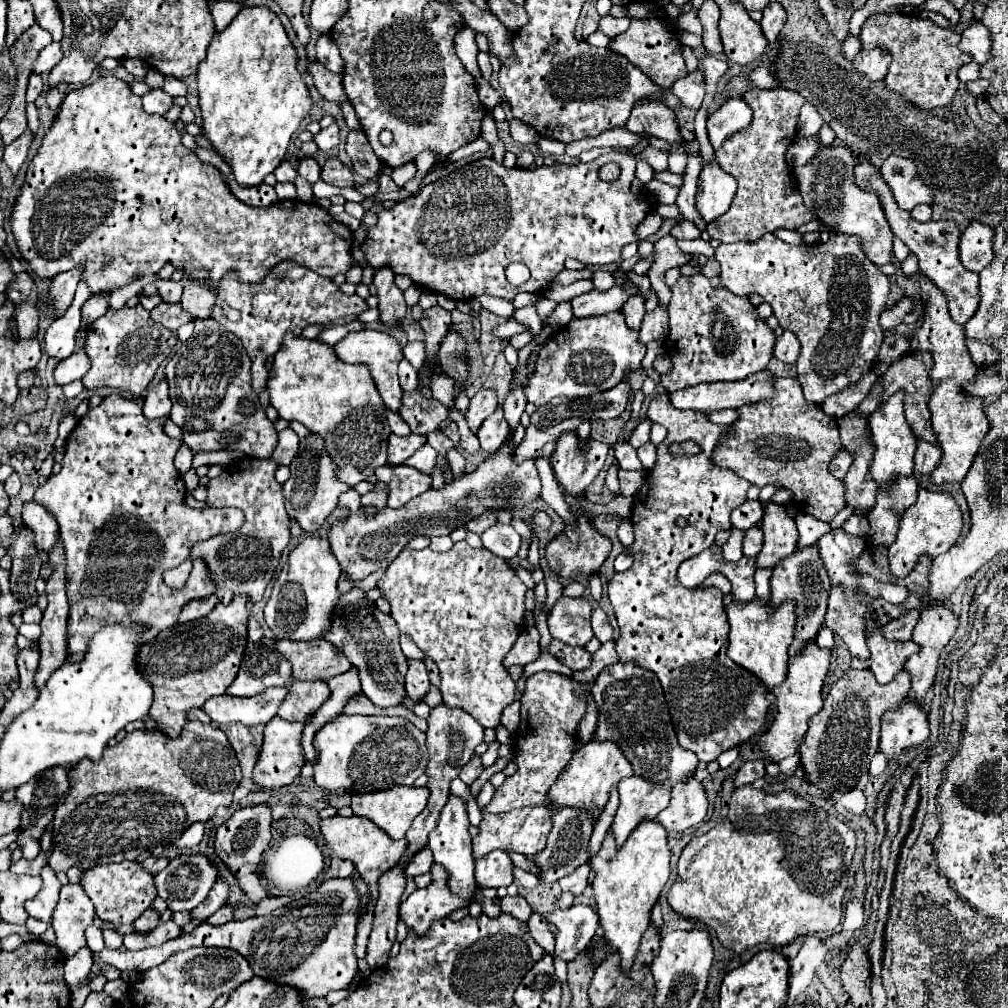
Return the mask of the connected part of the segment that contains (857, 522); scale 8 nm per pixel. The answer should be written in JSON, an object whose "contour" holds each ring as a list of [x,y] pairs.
{"contour":[[[849,517],[847,523],[843,525],[843,531],[851,533],[851,535],[859,535],[865,537],[869,531],[869,521],[867,519],[857,519],[857,517]]]}

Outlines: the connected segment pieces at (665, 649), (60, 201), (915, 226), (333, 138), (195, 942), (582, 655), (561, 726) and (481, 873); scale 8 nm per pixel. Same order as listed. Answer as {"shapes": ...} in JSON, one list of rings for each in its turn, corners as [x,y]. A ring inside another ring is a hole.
{"shapes":[[[[669,393],[657,395],[651,399],[647,417],[655,423],[661,423],[667,429],[667,437],[661,445],[657,445],[657,465],[653,471],[647,473],[645,483],[641,491],[633,497],[633,511],[631,511],[631,523],[635,529],[635,543],[625,549],[633,555],[633,567],[621,573],[615,573],[615,577],[609,583],[609,599],[615,609],[615,617],[621,629],[617,645],[619,663],[633,663],[637,667],[645,667],[657,675],[661,681],[661,687],[665,691],[665,699],[671,713],[671,723],[677,733],[679,745],[687,751],[693,751],[699,761],[709,763],[715,761],[723,751],[741,745],[749,737],[761,731],[767,711],[769,711],[769,691],[757,683],[757,679],[749,677],[747,671],[741,671],[725,653],[727,647],[727,633],[729,623],[725,619],[723,609],[723,593],[719,589],[687,589],[677,579],[677,567],[685,561],[695,557],[697,553],[709,549],[713,545],[713,539],[719,531],[731,529],[731,511],[745,503],[745,493],[751,487],[745,479],[741,479],[737,473],[729,469],[719,469],[711,465],[711,453],[717,445],[717,439],[729,431],[727,425],[715,425],[707,421],[705,413],[697,411],[677,411],[669,403]],[[683,441],[695,441],[701,451],[697,455],[683,455],[675,457],[669,453],[669,447],[673,443]],[[675,517],[685,517],[687,525],[681,529],[675,525]]],[[[113,75],[109,77],[101,77],[97,81],[93,81],[91,85],[73,89],[61,103],[59,115],[55,117],[53,125],[49,127],[49,131],[43,137],[41,149],[37,151],[35,159],[29,163],[27,169],[27,177],[25,183],[19,191],[19,197],[11,209],[11,231],[15,235],[15,243],[17,249],[21,253],[21,257],[31,265],[33,273],[49,279],[55,277],[63,271],[75,269],[75,267],[83,267],[81,273],[81,281],[87,283],[89,291],[93,295],[105,293],[105,291],[113,291],[121,285],[131,283],[133,279],[141,277],[141,275],[153,275],[157,273],[163,265],[171,263],[175,269],[183,269],[183,279],[191,279],[191,281],[205,281],[211,287],[217,287],[219,281],[225,277],[227,271],[235,271],[237,279],[243,283],[261,283],[265,279],[265,275],[281,261],[293,261],[297,265],[303,265],[323,277],[335,277],[337,273],[347,273],[353,265],[359,265],[353,259],[353,249],[355,249],[355,237],[353,231],[337,221],[333,221],[333,217],[323,209],[317,207],[313,203],[303,203],[299,199],[295,201],[279,201],[275,205],[269,207],[249,207],[245,203],[241,203],[235,195],[231,195],[227,183],[223,181],[223,175],[219,173],[219,169],[215,169],[209,163],[203,163],[191,149],[185,149],[181,145],[181,133],[177,131],[175,123],[167,121],[161,115],[151,115],[143,109],[141,99],[137,95],[131,93],[129,85]]],[[[857,155],[861,159],[861,167],[857,167],[857,183],[865,183],[865,187],[873,187],[877,195],[881,195],[881,205],[885,209],[887,221],[893,229],[893,233],[911,249],[913,255],[917,255],[921,273],[931,279],[943,293],[949,305],[951,319],[959,325],[965,325],[979,307],[979,275],[971,271],[963,271],[957,247],[959,247],[959,229],[951,221],[929,221],[929,223],[917,223],[909,211],[901,211],[897,203],[893,203],[893,195],[889,195],[889,187],[881,179],[881,175],[875,171],[875,167],[865,159],[863,155]]],[[[333,123],[327,129],[321,129],[315,135],[313,141],[317,143],[317,149],[319,151],[331,151],[331,149],[335,149],[339,145],[339,127]]],[[[353,877],[329,879],[317,891],[279,907],[271,915],[245,921],[229,921],[225,925],[201,923],[187,935],[171,939],[161,947],[149,947],[143,951],[117,951],[105,947],[95,955],[95,961],[109,963],[119,971],[147,971],[155,965],[161,965],[173,953],[185,951],[189,947],[227,947],[239,951],[249,961],[257,977],[295,987],[305,1001],[313,997],[325,997],[335,989],[345,989],[355,977],[357,921],[359,899],[357,889],[353,887]]],[[[555,639],[549,643],[549,655],[565,663],[571,671],[581,671],[591,665],[591,653],[587,653],[583,647],[569,647],[565,643],[557,643]]],[[[549,671],[535,673],[527,679],[527,687],[521,697],[521,725],[513,737],[513,759],[519,769],[515,775],[507,777],[501,787],[497,787],[491,803],[485,807],[487,811],[503,813],[513,807],[527,805],[551,807],[547,801],[547,791],[573,755],[577,725],[585,715],[585,701],[591,695],[591,685],[587,687],[589,691],[577,681]]],[[[491,851],[485,859],[475,861],[475,879],[479,887],[509,887],[515,881],[513,863],[505,851]]]]}

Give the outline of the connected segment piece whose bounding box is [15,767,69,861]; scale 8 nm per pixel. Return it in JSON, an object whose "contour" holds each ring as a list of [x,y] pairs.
{"contour":[[[57,767],[55,771],[47,771],[45,775],[41,775],[41,779],[33,779],[33,783],[25,783],[25,787],[17,789],[15,799],[19,803],[23,803],[23,813],[21,813],[21,825],[19,825],[19,835],[17,835],[17,845],[21,847],[23,859],[35,859],[39,855],[39,839],[41,835],[47,831],[47,827],[53,821],[53,811],[61,799],[61,795],[65,795],[65,791],[69,789],[69,781],[67,781],[67,771],[69,767]]]}

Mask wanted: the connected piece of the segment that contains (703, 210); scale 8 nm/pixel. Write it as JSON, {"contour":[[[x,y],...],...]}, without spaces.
{"contour":[[[717,161],[705,165],[699,175],[699,189],[695,207],[705,223],[711,223],[725,215],[731,207],[731,201],[737,191],[737,181],[731,175],[725,175]]]}

